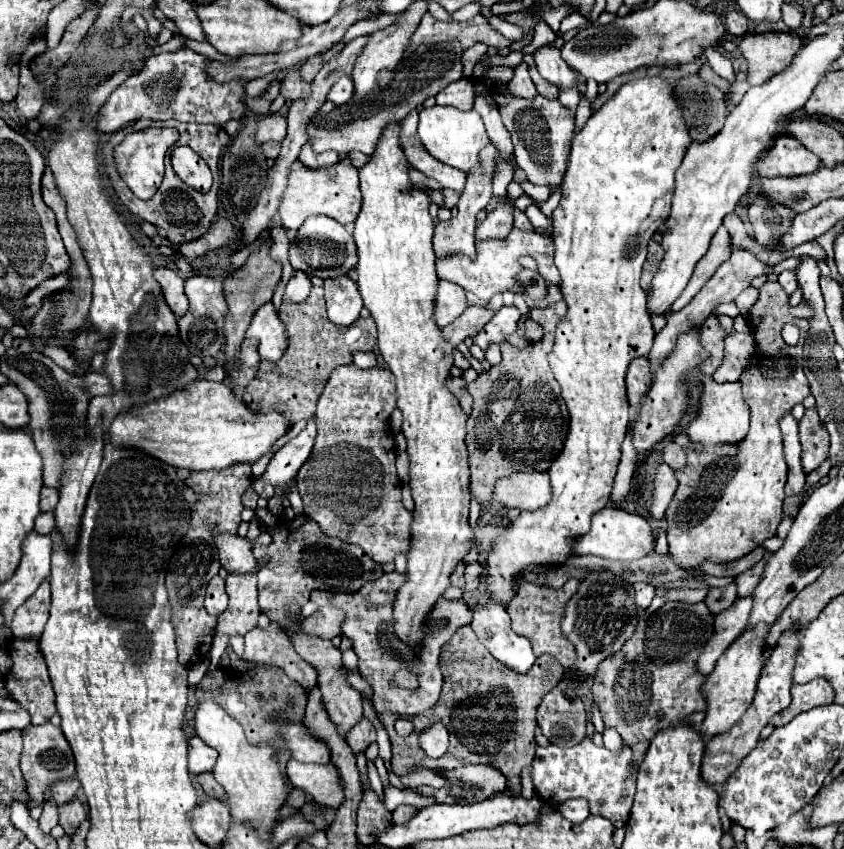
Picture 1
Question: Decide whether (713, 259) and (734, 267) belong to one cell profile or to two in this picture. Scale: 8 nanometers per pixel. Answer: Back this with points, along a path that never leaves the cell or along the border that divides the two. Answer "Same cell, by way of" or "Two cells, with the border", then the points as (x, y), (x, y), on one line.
Two cells, with the border (670, 311), (679, 311), (685, 308), (699, 293), (699, 290), (713, 277), (717, 268), (720, 268), (721, 264), (724, 264), (731, 257), (734, 249)

